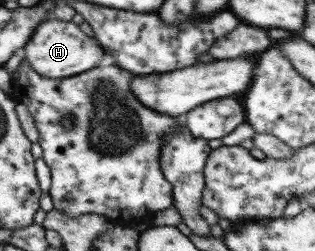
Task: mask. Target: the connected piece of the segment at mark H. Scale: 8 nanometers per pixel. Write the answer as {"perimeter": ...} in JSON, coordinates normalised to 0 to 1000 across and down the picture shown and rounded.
{"perimeter":[[[143,80],[111,112],[98,159],[79,191],[79,235],[98,271],[140,307],[184,315],[187,307],[238,303],[257,287],[302,271],[321,239],[321,191],[283,143],[270,143],[232,88]]]}

